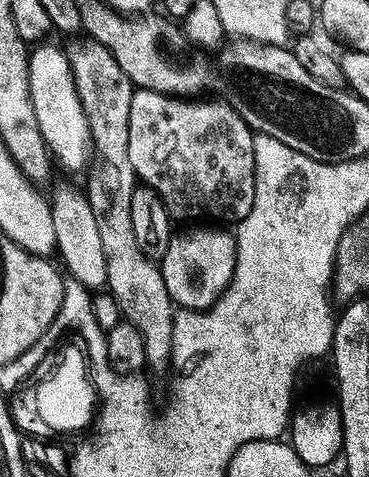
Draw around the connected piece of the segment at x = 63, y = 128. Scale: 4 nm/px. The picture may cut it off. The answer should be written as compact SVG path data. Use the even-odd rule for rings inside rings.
M40 43L31 50L30 91L34 103L34 115L38 115L38 127L55 158L72 173L80 173L90 161L92 132L88 129L86 115L80 111L72 117L71 109L77 100L76 84L72 78L72 66L67 52L56 45Z

